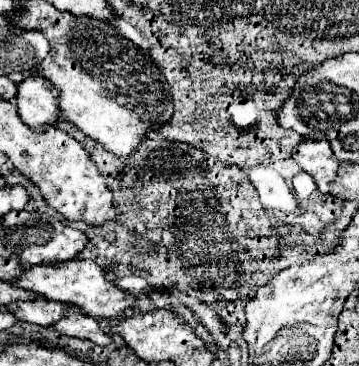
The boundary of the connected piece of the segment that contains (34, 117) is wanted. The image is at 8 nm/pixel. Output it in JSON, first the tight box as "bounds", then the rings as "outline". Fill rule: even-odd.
{"bounds":[17,76,59,130],"outline":[[[43,76],[25,78],[17,84],[17,112],[25,124],[39,130],[59,118],[57,90]]]}

